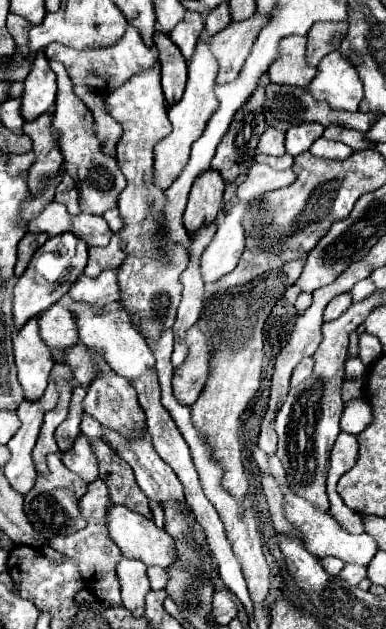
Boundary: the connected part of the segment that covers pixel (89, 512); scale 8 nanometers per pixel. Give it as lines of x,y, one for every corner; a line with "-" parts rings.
98,478
88,486
88,492
80,500
80,516
86,520
86,528
72,534
72,536
56,536
48,544
58,550
60,554
74,558
80,566
80,572
84,574
84,580
90,584
94,590
94,596
104,604
104,606
120,606
120,584
116,578
116,562
120,558
118,546
106,536
106,508
110,506
108,500
108,488
106,484

